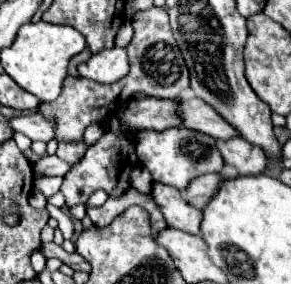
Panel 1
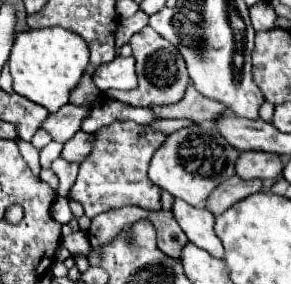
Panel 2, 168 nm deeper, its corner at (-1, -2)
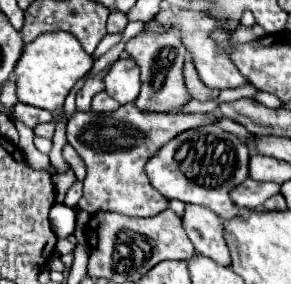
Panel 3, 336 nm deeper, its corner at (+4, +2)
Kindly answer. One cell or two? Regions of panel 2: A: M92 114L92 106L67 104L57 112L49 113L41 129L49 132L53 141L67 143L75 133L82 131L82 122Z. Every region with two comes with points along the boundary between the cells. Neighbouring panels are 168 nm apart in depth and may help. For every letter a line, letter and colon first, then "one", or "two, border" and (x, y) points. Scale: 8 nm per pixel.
A: one

